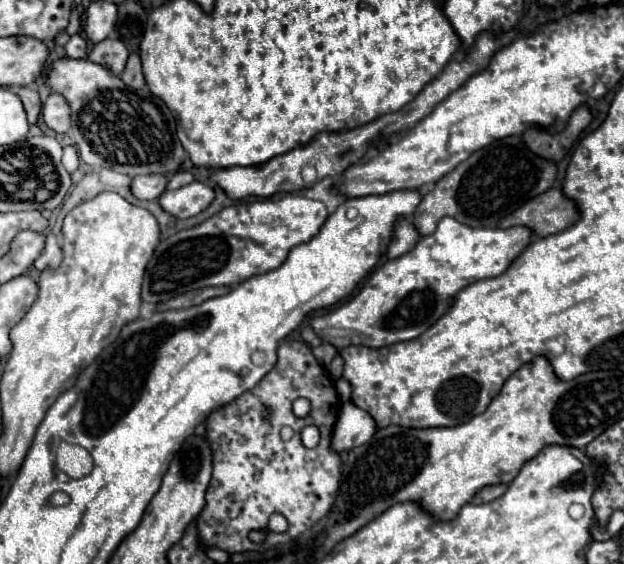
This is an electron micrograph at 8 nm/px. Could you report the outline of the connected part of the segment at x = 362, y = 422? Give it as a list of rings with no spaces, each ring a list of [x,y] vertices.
[[[348,401],[342,405],[342,411],[334,425],[330,447],[336,453],[350,451],[354,447],[360,447],[362,443],[368,443],[374,433],[376,433],[374,419],[366,411]]]

